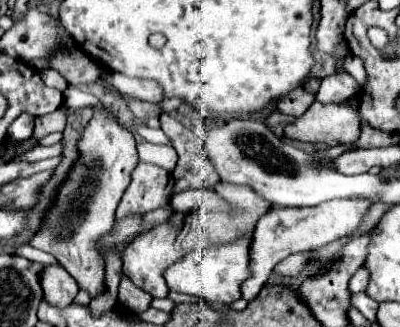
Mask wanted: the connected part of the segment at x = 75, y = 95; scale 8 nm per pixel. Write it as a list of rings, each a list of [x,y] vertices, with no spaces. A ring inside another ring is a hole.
[[[68,87],[64,92],[64,106],[68,108],[82,108],[85,106],[100,106],[101,101],[86,92],[81,91],[78,88]]]

